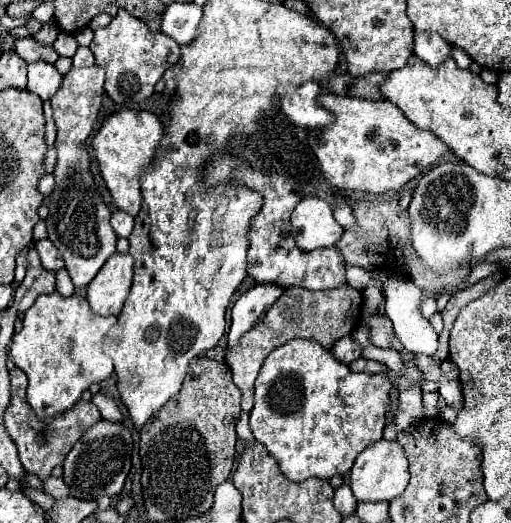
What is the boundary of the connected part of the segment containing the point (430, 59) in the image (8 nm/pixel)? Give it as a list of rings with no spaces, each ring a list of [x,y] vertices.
[[[416,33],[414,35],[414,53],[430,67],[442,65],[442,61],[450,57],[450,49],[452,49],[450,43],[446,43],[436,33]]]

